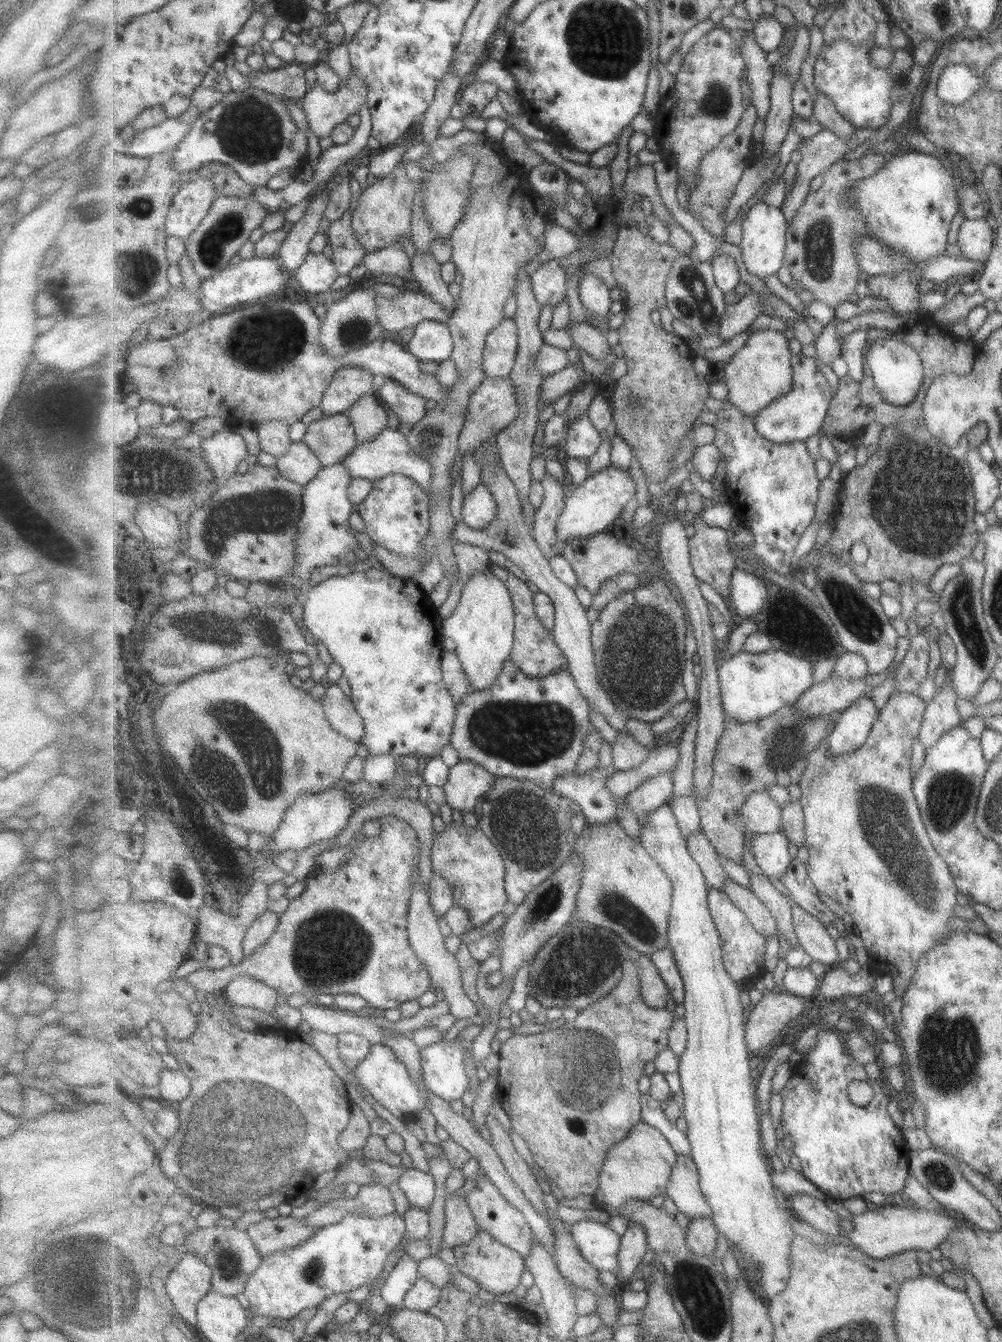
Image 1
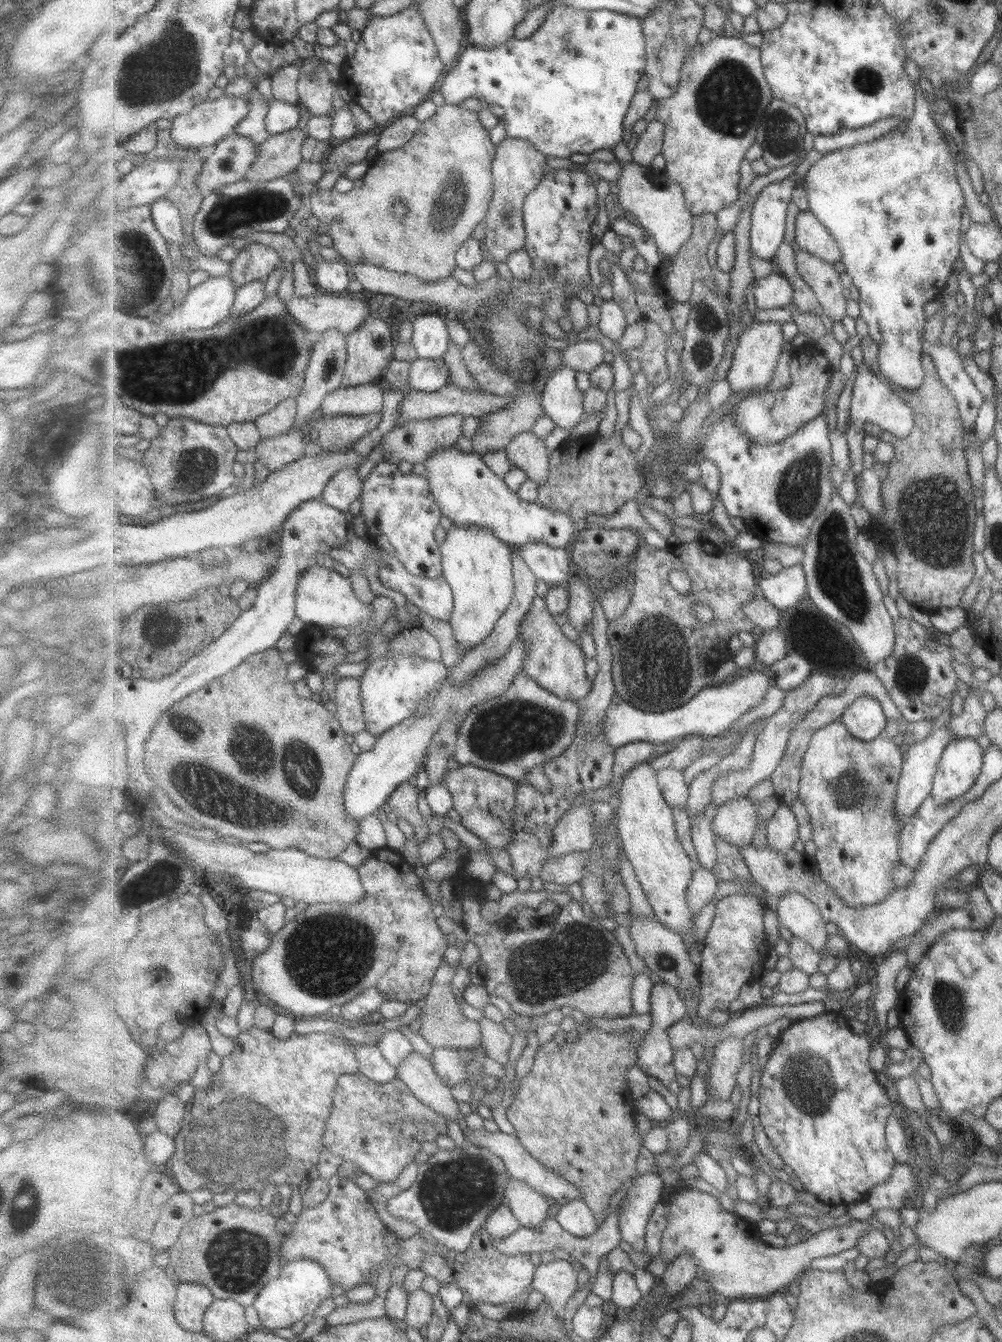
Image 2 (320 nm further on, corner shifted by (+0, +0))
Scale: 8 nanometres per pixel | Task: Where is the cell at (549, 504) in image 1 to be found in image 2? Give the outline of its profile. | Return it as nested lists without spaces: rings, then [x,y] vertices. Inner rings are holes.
[[[534,432],[518,434],[503,451],[510,465],[520,468],[537,484],[546,483],[550,475],[552,454],[545,442]]]

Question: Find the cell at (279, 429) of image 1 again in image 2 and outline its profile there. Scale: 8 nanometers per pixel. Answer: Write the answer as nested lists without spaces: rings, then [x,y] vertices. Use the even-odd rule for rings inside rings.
[[[297,398],[283,400],[272,411],[260,416],[254,423],[258,426],[262,438],[271,438],[293,429],[298,413]]]

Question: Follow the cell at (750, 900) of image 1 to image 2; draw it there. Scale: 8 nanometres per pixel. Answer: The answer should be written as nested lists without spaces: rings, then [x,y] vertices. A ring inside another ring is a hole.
[[[696,867],[687,892],[693,914],[698,915],[715,898],[719,883],[714,871],[705,867]]]

